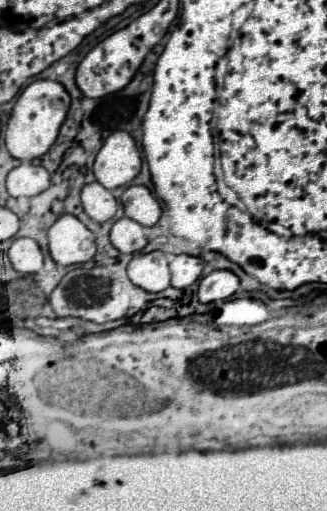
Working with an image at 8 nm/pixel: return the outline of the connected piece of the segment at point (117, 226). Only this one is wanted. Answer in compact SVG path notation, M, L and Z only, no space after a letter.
M128 217L118 219L112 225L110 241L120 253L130 253L130 255L138 255L148 243L148 239L144 235L144 227Z

